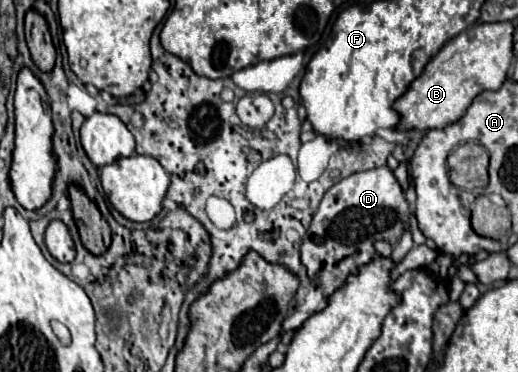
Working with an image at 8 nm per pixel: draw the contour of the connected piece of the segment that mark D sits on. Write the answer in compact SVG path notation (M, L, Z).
M390 167L352 173L338 181L326 191L302 241L302 265L310 281L322 289L324 297L330 297L338 287L346 285L348 275L356 275L358 267L378 257L374 241L386 241L390 245L400 241L402 233L410 229L410 215L410 203Z

